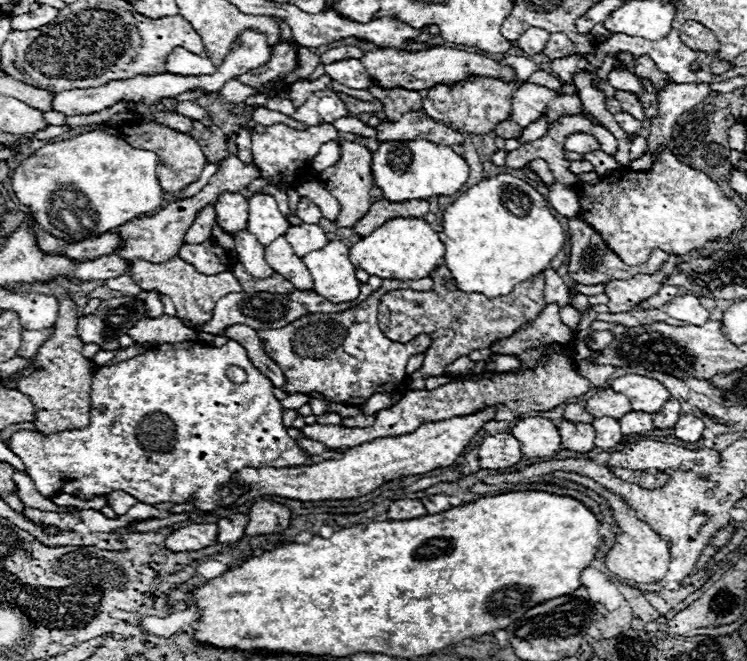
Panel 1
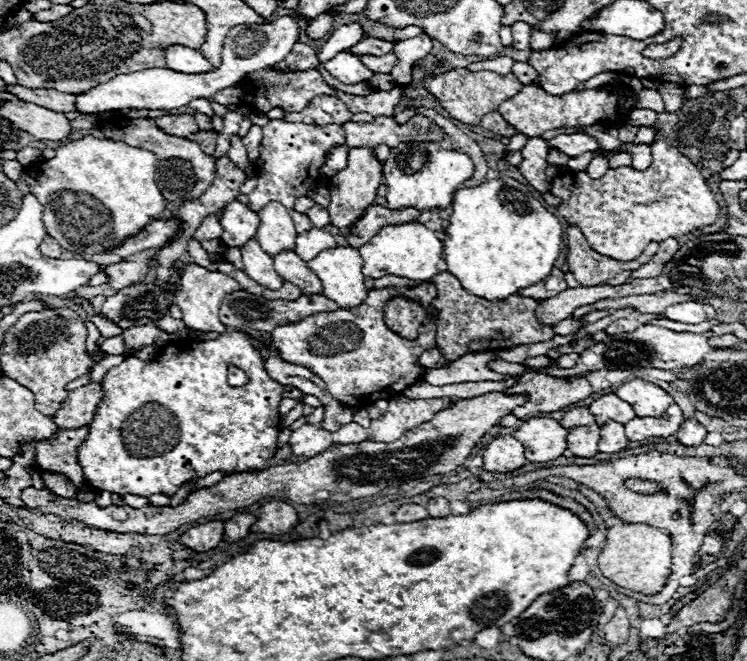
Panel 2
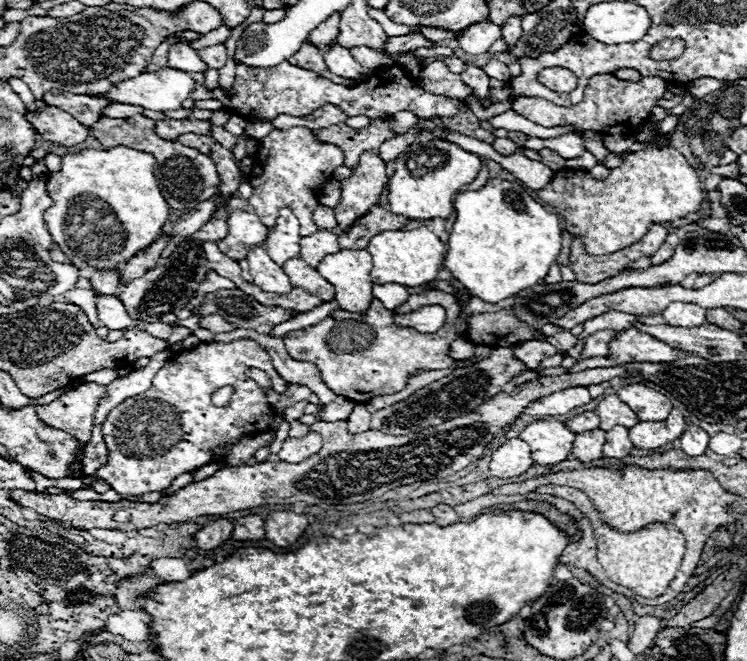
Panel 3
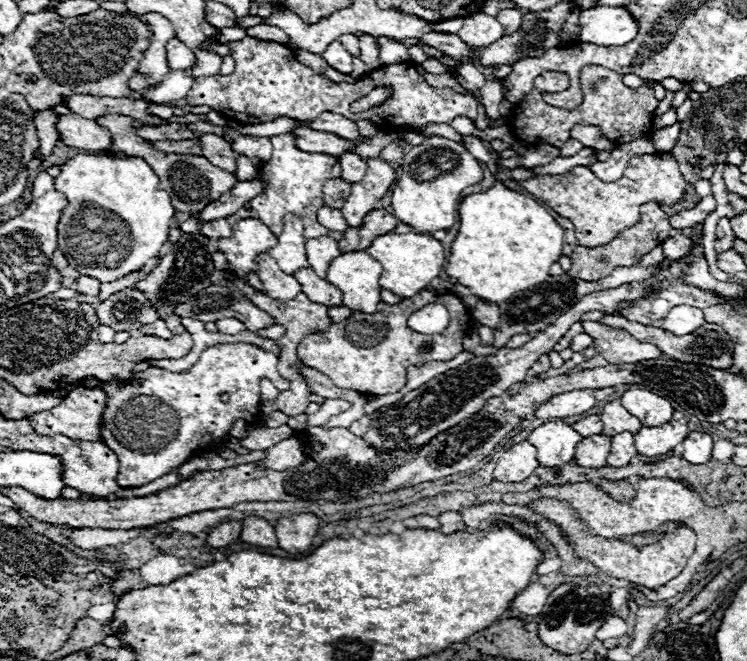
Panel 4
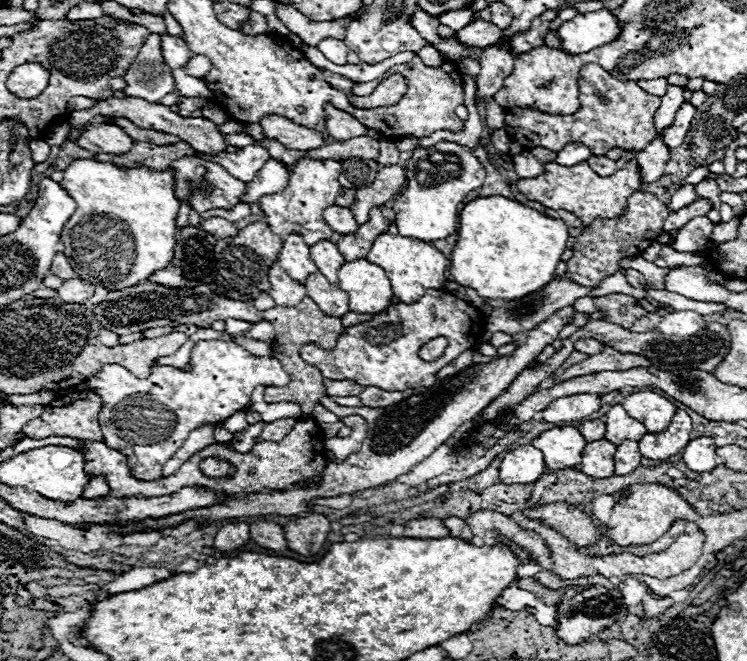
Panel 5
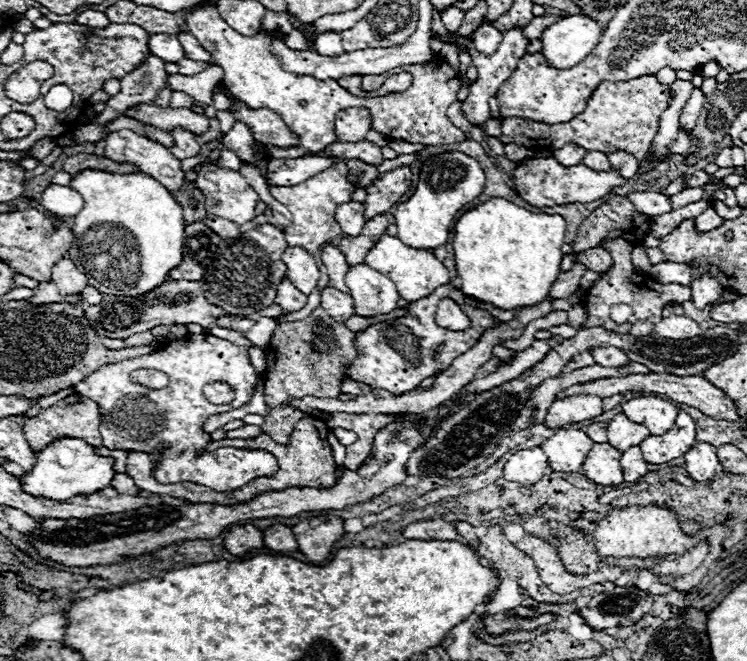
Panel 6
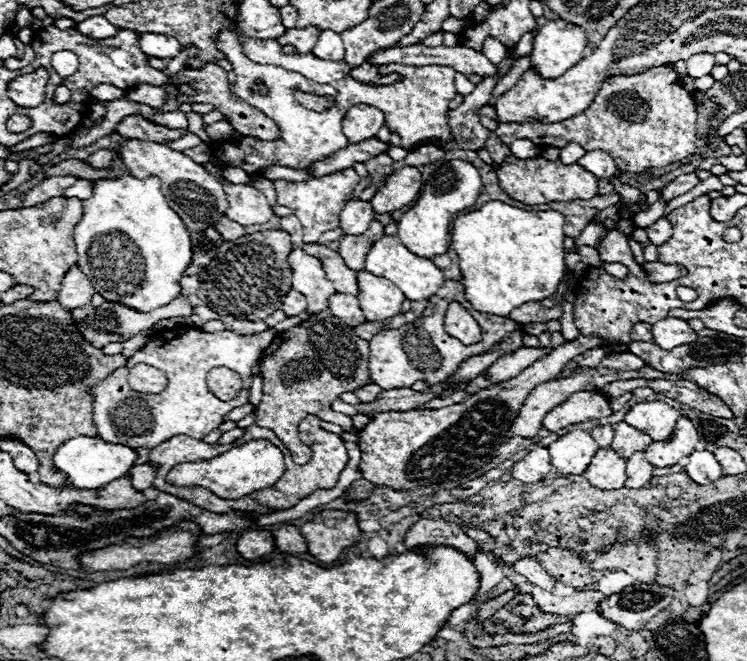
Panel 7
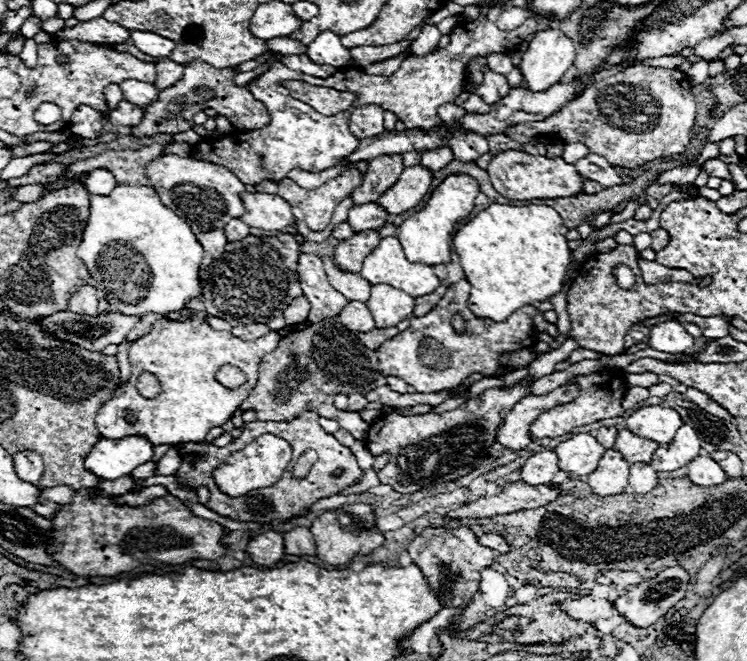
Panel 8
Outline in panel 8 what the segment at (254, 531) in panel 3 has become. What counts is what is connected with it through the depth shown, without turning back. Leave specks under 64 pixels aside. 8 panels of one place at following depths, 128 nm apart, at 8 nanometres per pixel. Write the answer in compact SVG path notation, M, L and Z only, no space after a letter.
M298 526L298 528L284 532L282 538L284 538L286 554L294 554L294 556L304 556L304 554L314 556L316 554L314 536L310 536L310 530L304 526Z

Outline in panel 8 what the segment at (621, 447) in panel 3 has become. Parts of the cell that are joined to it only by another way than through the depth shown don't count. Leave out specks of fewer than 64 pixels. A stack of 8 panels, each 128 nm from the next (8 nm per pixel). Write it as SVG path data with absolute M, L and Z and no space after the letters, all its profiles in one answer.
M636 462L630 466L630 480L628 480L628 494L646 494L652 492L658 484L656 470L646 462Z

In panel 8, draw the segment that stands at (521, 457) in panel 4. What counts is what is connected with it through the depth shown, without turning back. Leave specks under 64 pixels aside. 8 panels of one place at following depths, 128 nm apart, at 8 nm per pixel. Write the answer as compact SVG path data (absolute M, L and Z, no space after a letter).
M552 450L536 452L520 468L520 480L524 480L530 486L540 486L540 484L548 486L548 484L552 484L552 478L558 470L560 470L558 456Z

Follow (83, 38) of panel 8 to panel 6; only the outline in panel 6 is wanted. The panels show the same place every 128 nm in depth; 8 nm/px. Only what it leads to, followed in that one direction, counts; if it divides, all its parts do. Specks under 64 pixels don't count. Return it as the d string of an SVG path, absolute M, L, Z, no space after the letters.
M84 10L80 14L76 14L76 22L84 24L84 26L90 26L90 28L106 28L110 24L110 20L106 18L104 12L98 12L98 10Z

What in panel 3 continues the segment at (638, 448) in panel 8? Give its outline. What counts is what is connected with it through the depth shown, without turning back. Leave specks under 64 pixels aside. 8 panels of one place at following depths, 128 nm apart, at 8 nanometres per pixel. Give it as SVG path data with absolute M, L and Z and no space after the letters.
M616 394L606 396L594 412L600 418L600 428L602 430L608 430L608 428L614 428L614 426L632 428L632 424L638 422L636 412L628 404L624 404Z

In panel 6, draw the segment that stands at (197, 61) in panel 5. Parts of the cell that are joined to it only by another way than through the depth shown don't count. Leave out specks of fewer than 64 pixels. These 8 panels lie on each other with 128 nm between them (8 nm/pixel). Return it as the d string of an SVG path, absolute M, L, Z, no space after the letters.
M184 58L178 66L180 66L180 74L190 76L190 74L198 74L198 72L206 70L210 64L206 64L206 62L192 62L192 60L186 60L186 58Z

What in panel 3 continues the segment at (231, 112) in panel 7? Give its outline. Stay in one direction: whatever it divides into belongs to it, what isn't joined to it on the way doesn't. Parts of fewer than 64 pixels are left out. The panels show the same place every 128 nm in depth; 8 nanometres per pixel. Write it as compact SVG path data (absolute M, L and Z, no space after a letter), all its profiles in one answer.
M376 118L376 120L370 120L366 128L360 128L360 130L350 128L346 124L336 124L332 128L324 128L316 132L316 136L318 140L330 140L332 144L340 144L344 152L344 164L352 168L352 164L356 164L356 160L360 158L360 152L376 150L382 142L398 134L390 130L388 120Z

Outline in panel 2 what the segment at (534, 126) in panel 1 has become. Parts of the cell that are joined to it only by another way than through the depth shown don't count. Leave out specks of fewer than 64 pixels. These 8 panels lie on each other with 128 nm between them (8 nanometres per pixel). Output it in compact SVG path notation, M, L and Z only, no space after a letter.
M540 136L536 138L528 138L526 146L520 150L522 152L522 162L518 166L518 170L522 172L522 176L528 180L530 186L534 186L538 192L548 192L550 182L544 176L544 168L546 168L546 156L548 156L548 144L546 140L542 140Z

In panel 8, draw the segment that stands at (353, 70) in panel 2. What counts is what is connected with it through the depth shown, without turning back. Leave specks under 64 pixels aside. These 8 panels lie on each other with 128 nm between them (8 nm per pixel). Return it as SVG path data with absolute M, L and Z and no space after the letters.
M326 30L326 32L320 32L316 40L308 46L308 56L316 64L330 64L334 68L342 68L348 62L350 52L348 48L342 46L338 34Z

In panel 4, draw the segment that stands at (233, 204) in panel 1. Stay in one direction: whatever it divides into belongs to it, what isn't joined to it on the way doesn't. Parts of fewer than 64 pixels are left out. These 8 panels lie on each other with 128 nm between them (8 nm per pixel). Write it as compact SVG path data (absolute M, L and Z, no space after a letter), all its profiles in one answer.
M244 218L232 226L230 238L218 240L218 250L228 256L228 262L244 278L248 272L256 272L254 258L260 252L268 252L276 246L276 236L266 224L256 218Z

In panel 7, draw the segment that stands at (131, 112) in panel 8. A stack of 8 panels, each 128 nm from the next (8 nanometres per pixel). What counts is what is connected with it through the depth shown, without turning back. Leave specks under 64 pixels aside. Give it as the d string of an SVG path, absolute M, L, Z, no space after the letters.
M126 116L122 118L118 124L116 124L116 134L120 136L136 136L136 138L144 138L144 140L160 140L162 144L168 144L168 142L174 142L178 140L180 136L184 136L188 130L168 130L168 128L162 128L162 126L156 126L156 124L150 124L146 122L144 118L140 116Z

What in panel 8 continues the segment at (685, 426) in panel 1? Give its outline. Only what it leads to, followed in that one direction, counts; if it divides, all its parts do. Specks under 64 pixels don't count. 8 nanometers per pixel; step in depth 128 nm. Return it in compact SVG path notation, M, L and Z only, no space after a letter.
M696 456L688 462L688 478L698 486L718 486L728 480L728 474L710 456Z

